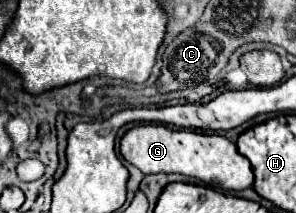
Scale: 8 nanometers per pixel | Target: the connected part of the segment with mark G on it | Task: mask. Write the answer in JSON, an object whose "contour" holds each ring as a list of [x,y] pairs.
{"contour":[[[144,124],[124,134],[120,154],[144,174],[184,174],[222,190],[244,190],[254,182],[250,162],[238,154],[238,148],[232,140],[220,134],[200,134],[192,130],[174,130],[160,124]]]}

